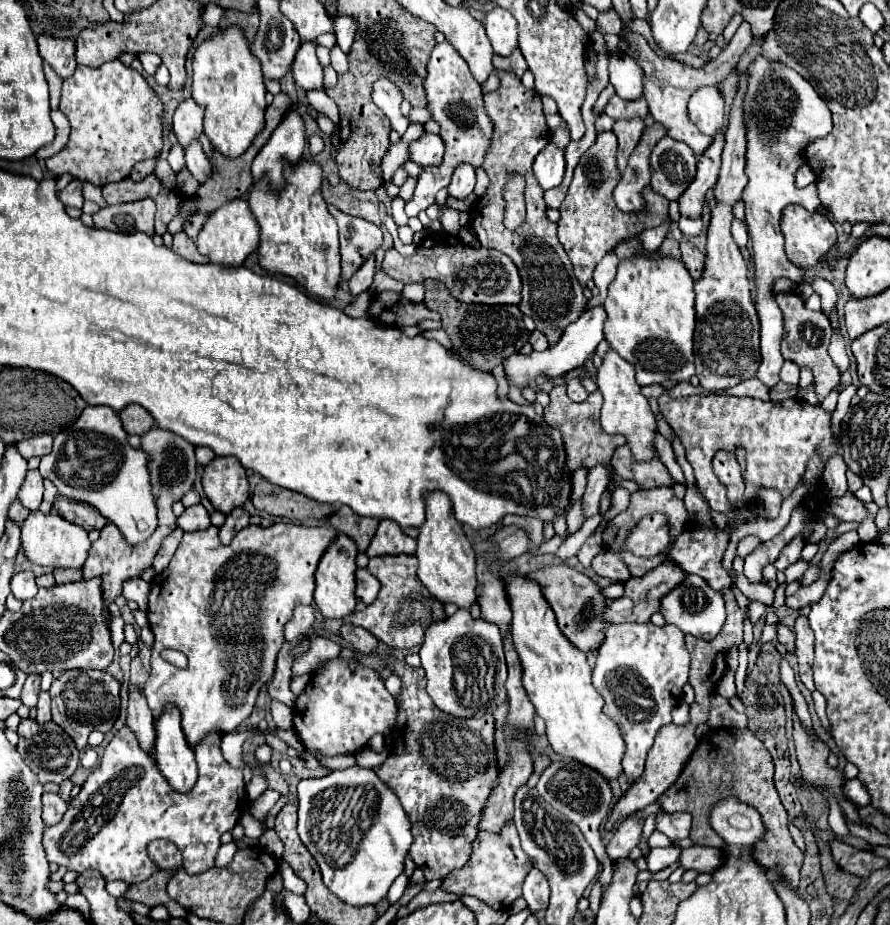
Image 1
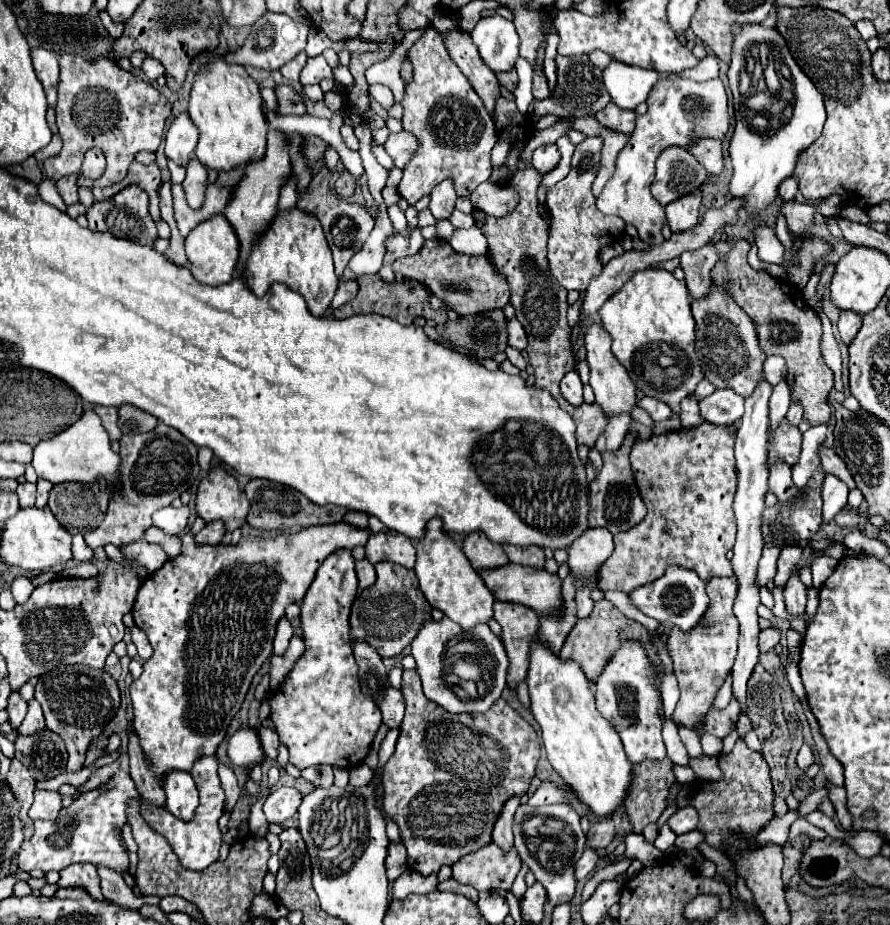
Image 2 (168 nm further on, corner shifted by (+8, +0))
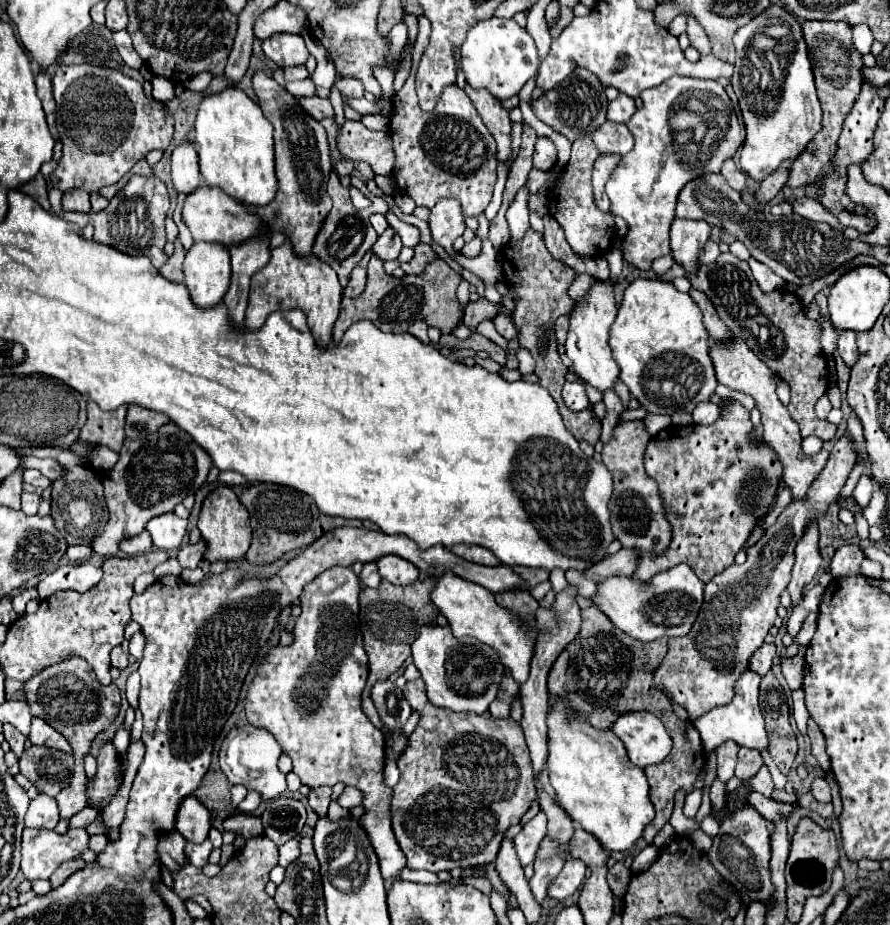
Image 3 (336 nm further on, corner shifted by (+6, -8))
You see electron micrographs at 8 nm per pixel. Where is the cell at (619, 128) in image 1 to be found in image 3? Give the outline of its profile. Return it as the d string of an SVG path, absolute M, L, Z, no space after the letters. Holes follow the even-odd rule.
M600 154L596 164L594 164L594 174L592 174L592 186L594 186L594 200L596 200L596 206L602 210L602 212L608 212L608 206L610 206L610 200L606 198L606 192L604 192L604 186L612 174L612 170L618 166L620 162L620 156L616 154Z

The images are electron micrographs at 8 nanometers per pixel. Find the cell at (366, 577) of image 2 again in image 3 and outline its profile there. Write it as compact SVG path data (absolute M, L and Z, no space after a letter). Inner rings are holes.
M368 562L368 564L364 564L364 568L362 568L362 572L360 572L360 580L362 580L362 584L364 586L368 586L368 588L376 588L378 584L380 584L380 574L378 574L378 568L376 568L376 564L374 562Z

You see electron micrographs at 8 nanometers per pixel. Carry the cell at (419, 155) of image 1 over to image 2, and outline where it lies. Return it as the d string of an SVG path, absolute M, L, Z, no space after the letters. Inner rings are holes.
M408 132L390 134L388 140L384 142L388 156L394 160L394 166L398 166L398 168L402 168L412 158L412 154L416 152L416 146L418 146L418 142L416 142L414 134L408 134Z

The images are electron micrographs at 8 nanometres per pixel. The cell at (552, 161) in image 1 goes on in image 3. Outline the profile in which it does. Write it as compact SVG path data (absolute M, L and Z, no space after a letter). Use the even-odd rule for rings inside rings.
M538 138L536 142L536 152L534 152L534 168L542 170L542 172L548 172L552 170L552 166L556 164L556 148L550 140L546 138Z

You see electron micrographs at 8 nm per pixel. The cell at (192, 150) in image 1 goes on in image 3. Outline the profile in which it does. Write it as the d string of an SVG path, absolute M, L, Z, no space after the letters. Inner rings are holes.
M198 186L194 192L186 196L182 220L186 222L196 242L220 242L226 246L252 238L260 222L258 216L248 214L242 204L238 204L234 198L224 194L220 188L212 188L212 186Z

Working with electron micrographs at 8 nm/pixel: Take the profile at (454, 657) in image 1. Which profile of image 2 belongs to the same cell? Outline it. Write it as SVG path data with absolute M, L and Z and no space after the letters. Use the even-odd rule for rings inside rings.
M446 616L440 622L428 620L412 640L412 656L416 660L416 672L422 678L424 694L438 706L446 708L448 712L486 712L500 698L506 686L508 656L502 640L494 636L494 632L486 624L478 624L472 630L462 630L456 622L452 622Z

